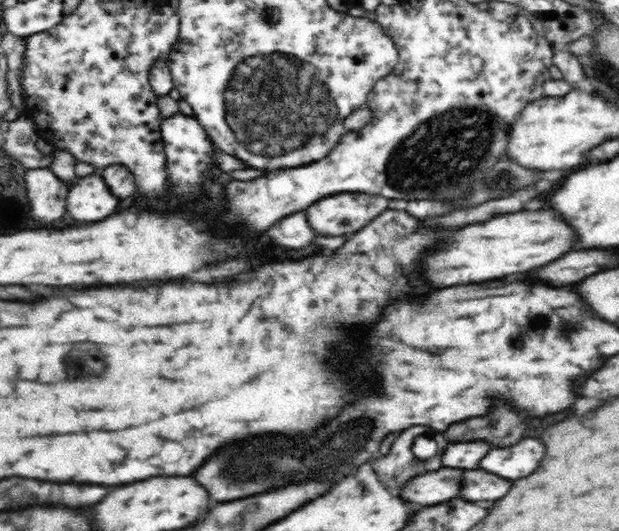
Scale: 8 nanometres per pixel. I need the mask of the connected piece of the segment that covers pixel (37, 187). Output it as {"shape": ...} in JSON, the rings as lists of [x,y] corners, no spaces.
{"shape":[[[49,167],[25,170],[30,217],[36,223],[54,223],[66,219],[67,195],[76,184],[58,179]]]}

